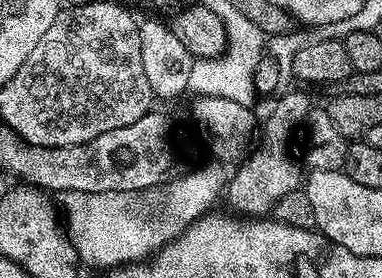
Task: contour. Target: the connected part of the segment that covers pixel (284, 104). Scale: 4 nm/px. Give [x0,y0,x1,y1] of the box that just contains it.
[227,92,311,218]

